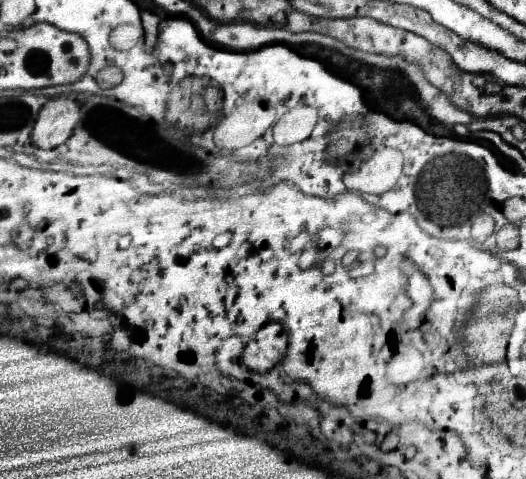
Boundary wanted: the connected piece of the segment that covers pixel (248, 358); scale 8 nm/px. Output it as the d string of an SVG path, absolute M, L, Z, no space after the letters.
M268 322L246 344L242 362L254 372L272 370L286 354L288 334L280 322Z

